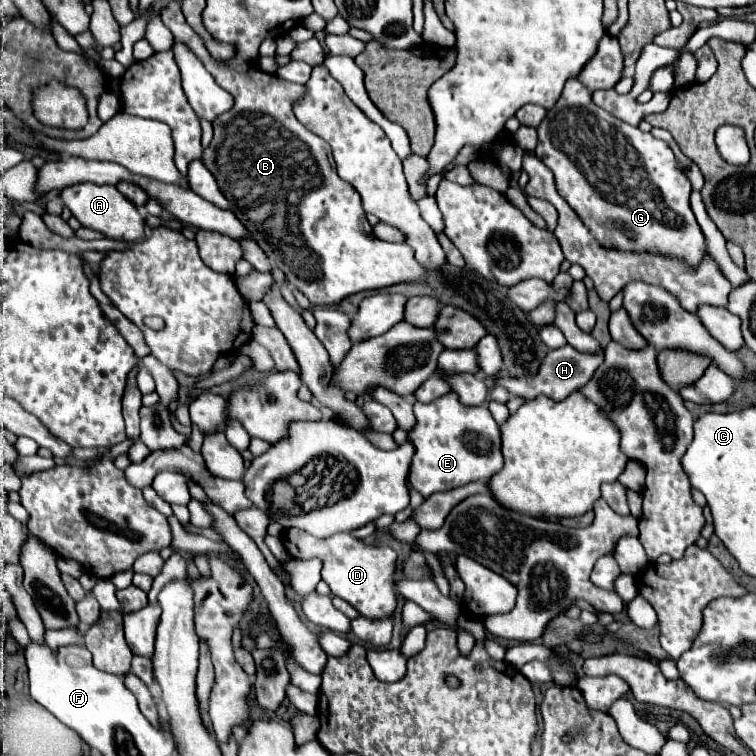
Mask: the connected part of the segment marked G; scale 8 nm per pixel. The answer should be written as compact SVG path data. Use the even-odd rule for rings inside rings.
M577 75L567 79L561 99L547 111L537 131L539 145L535 157L553 171L559 195L575 209L599 245L681 259L689 267L697 267L703 257L709 255L705 235L689 207L691 183L687 175L683 175L671 147L651 133L643 133L639 127L631 127L597 107L591 101L591 91L579 83Z

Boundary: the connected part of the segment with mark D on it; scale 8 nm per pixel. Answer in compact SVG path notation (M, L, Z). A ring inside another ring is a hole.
M295 527L285 529L281 533L281 541L285 551L293 559L313 559L313 557L321 559L323 561L321 579L329 585L331 593L351 603L363 617L385 619L397 607L395 585L401 573L397 571L397 553L391 547L367 545L361 539L353 537L351 533L339 533L327 539L317 539Z

